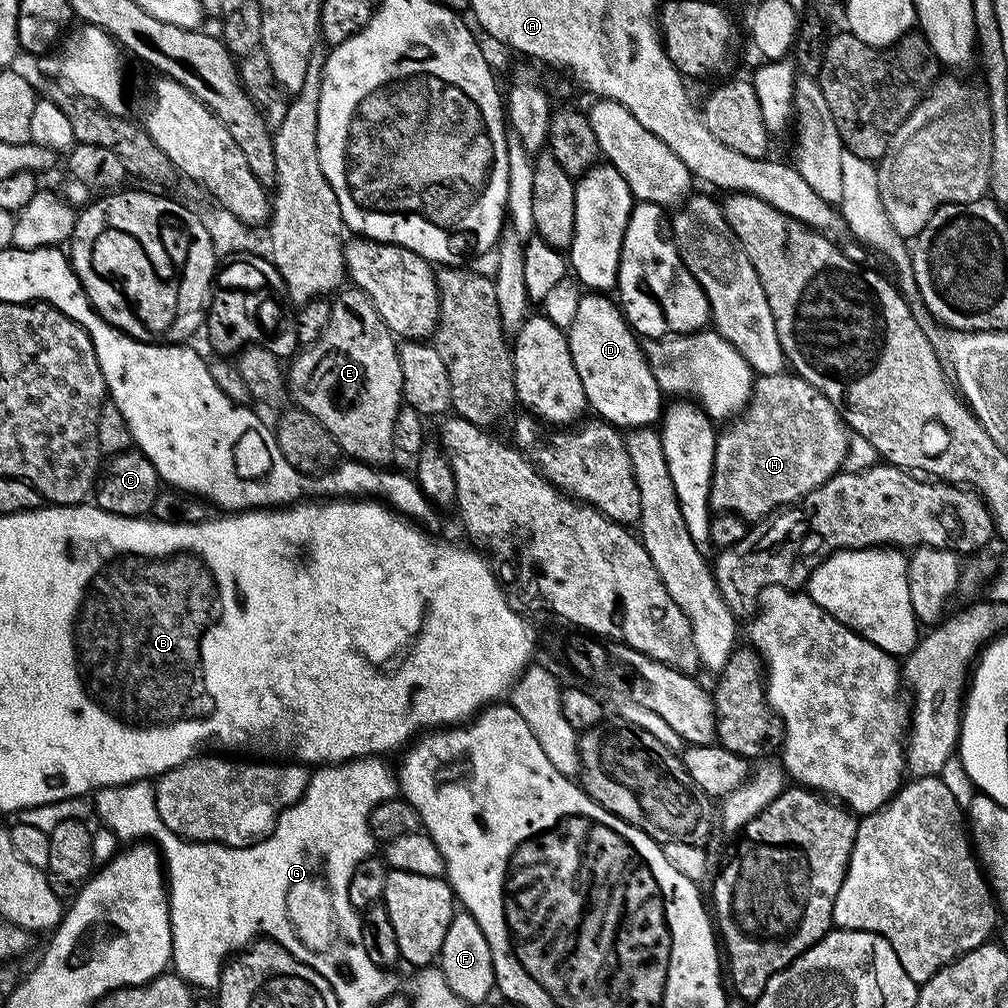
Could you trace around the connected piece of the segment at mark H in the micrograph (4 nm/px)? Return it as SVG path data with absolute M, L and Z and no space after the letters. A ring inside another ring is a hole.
M788 370L756 376L747 404L739 415L719 429L709 492L711 507L716 512L733 512L743 520L755 522L772 515L781 506L803 501L818 486L841 471L848 454L849 439L836 405L830 403L817 388L810 386L810 382Z

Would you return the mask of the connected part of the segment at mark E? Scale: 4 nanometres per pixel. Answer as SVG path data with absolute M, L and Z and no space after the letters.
M355 286L337 291L332 300L330 322L326 322L326 330L322 330L320 337L307 345L306 350L293 355L290 363L292 365L287 365L286 368L289 397L294 401L295 407L306 410L314 418L318 418L322 426L326 426L345 457L373 466L388 466L393 463L394 418L398 418L398 410L404 399L402 368L398 362L398 340L386 326L386 322L382 322L378 310L374 308L374 302L370 302L364 291Z

